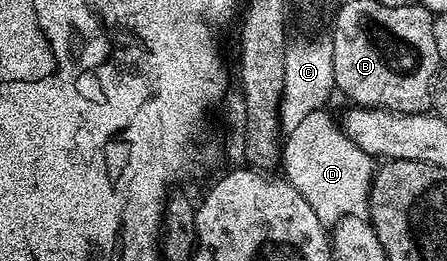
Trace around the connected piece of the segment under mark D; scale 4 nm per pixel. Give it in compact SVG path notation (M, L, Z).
M325 110L308 113L304 121L296 125L296 129L288 132L280 147L280 167L281 170L286 170L283 171L284 178L298 190L304 201L308 201L308 205L312 205L312 213L316 213L320 222L323 225L333 225L347 216L362 217L367 214L370 205L370 183L374 179L376 163L368 153L364 153L364 149L360 149L360 145L348 138L336 122L335 116L333 119L326 114Z

